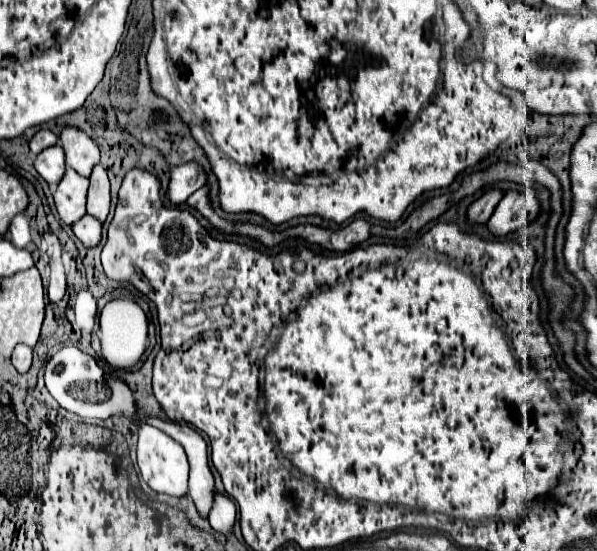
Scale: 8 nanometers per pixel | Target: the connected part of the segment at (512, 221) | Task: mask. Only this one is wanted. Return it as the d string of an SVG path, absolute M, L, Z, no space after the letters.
M525 187L521 191L511 189L499 201L487 225L493 235L507 235L531 223L531 219L535 219L539 211L541 211L541 199L533 187Z

